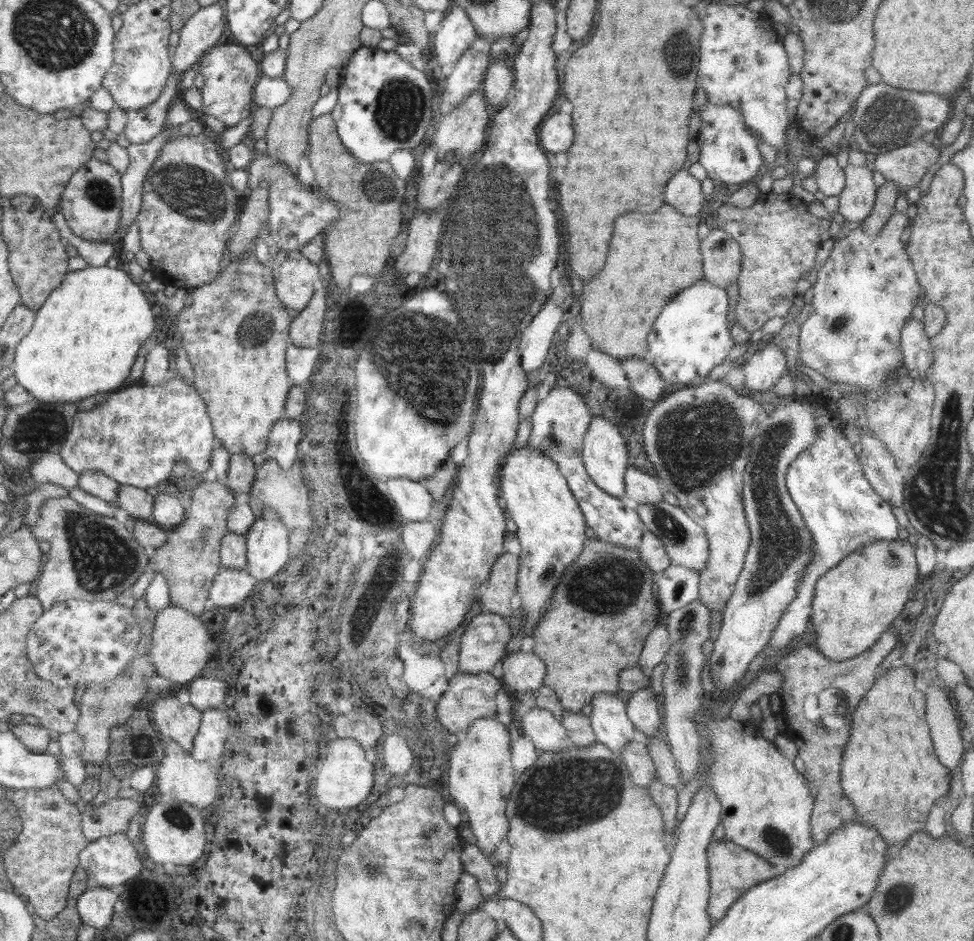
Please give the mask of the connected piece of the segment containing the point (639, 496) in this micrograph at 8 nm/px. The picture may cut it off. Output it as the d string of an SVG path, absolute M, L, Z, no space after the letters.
M634 466L625 474L625 493L638 504L654 504L662 499L665 489L652 475Z

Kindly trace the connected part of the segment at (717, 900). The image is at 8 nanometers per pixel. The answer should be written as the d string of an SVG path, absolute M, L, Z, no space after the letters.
M726 838L719 841L712 840L707 846L707 857L711 888L707 911L710 918L718 921L724 918L730 906L749 888L770 880L780 873L779 869L766 859Z

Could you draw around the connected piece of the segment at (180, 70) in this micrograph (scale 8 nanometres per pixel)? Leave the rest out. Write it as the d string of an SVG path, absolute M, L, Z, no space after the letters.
M222 3L204 6L196 11L180 29L180 42L176 46L172 67L178 77L199 63L210 48L217 46L226 28L225 9Z

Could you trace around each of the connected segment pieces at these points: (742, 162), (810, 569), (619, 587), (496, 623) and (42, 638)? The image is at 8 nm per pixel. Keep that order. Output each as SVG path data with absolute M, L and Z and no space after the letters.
M706 104L699 113L702 124L699 135L695 137L701 148L699 162L706 169L709 179L718 179L726 185L748 184L763 164L763 158L758 148L758 137L746 126L742 113L732 106L714 106Z
M816 392L811 406L813 406L813 413L818 423L818 428L815 432L817 437L808 448L798 453L794 462L790 463L785 474L785 485L792 500L799 508L808 532L812 534L812 559L810 559L810 563L803 570L802 581L800 581L800 585L796 589L796 599L792 600L784 614L782 614L769 640L770 645L767 644L764 648L764 663L774 660L778 656L778 652L782 652L796 636L800 636L806 630L806 626L810 622L815 585L818 579L822 577L822 574L826 574L831 568L838 566L840 561L846 559L850 553L858 551L864 545L874 543L874 541L898 539L898 530L901 528L894 516L894 512L892 512L892 505L886 502L872 488L872 485L866 478L856 453L852 433L851 431L846 432L844 430L844 428L850 429L850 423L842 420L838 413L836 402L832 400L827 401Z
M587 538L584 542L584 550L582 550L582 554L578 556L578 560L574 560L572 564L569 564L563 574L564 576L560 578L560 582L558 582L558 586L556 586L556 590L554 590L554 598L551 598L550 606L543 612L539 623L535 626L531 634L534 639L533 654L536 654L546 666L544 685L549 686L556 692L559 701L565 709L575 713L582 713L582 707L590 703L595 694L601 692L610 694L618 693L620 672L638 666L640 654L645 645L648 633L659 624L660 614L662 613L654 598L654 590L652 590L652 585L658 574L654 574L652 570L648 568L648 565L640 560L637 550L620 548L620 546L616 546L616 544L602 542L602 540L598 540L598 538Z
M482 612L472 617L466 626L464 634L458 640L459 643L459 670L465 673L476 674L479 672L492 672L506 654L506 644L510 640L508 619L494 613Z
M64 600L43 611L38 620L35 620L26 635L26 656L30 659L38 679L47 680L58 688L75 688L78 682L107 684L124 675L124 668L130 664L137 651L139 638L140 625L134 618L133 610L125 605L120 605L115 600Z

